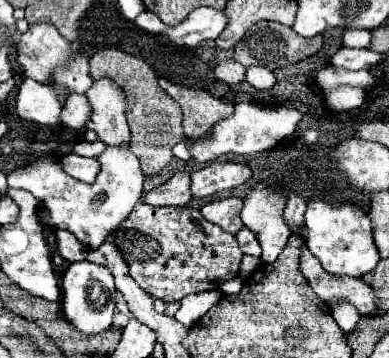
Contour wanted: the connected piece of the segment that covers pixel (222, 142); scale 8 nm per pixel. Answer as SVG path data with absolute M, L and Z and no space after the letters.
M238 103L230 117L218 121L212 127L210 137L190 139L188 151L196 163L208 163L224 153L236 153L236 155L260 153L276 147L284 137L294 133L300 119L302 119L302 113L292 107L258 107L254 103Z

